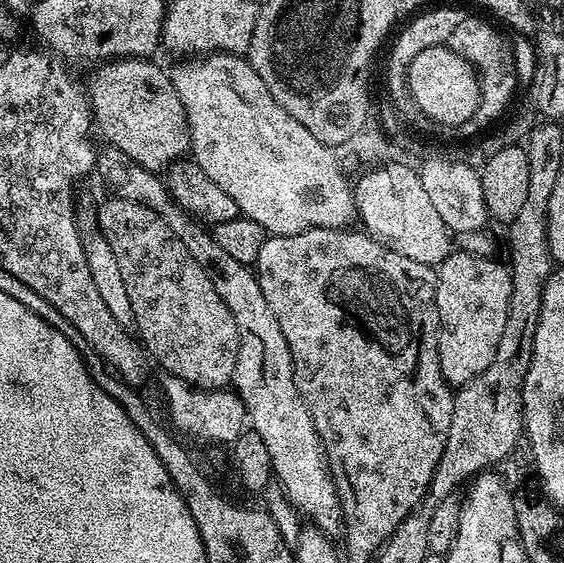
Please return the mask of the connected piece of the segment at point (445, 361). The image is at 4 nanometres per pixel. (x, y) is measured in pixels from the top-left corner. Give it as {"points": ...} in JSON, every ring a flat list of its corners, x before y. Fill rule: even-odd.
{"points":[[453,250,435,271,441,323,437,331,439,366,447,383,460,386,479,378,495,362,495,349,507,323,507,302,511,302,511,274,493,256,476,256,460,250]]}

